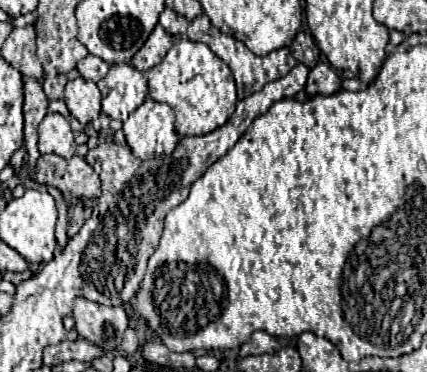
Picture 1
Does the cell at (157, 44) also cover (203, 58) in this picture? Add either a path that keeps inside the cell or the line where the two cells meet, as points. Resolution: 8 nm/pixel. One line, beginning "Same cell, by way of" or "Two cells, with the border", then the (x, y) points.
Two cells, with the border (144, 73), (162, 61), (162, 58), (166, 56), (168, 50), (176, 42), (177, 37)

